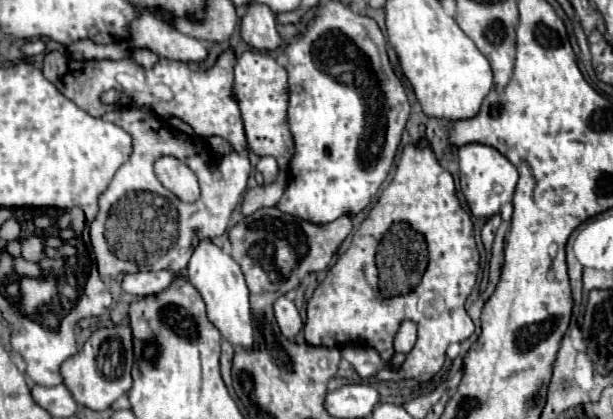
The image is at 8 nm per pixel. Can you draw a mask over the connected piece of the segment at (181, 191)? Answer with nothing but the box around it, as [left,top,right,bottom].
[155,157,199,201]

